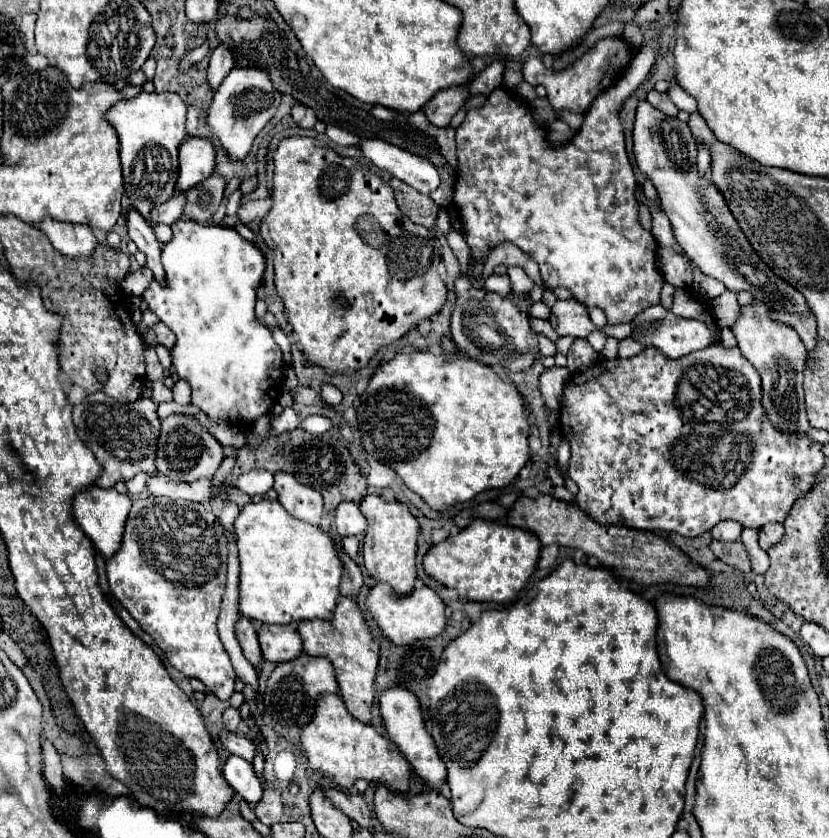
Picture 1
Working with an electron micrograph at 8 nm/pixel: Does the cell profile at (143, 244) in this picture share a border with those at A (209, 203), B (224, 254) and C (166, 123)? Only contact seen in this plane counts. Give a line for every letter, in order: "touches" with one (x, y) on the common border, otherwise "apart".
A: apart
B: touches (162, 267)
C: touches (138, 212)

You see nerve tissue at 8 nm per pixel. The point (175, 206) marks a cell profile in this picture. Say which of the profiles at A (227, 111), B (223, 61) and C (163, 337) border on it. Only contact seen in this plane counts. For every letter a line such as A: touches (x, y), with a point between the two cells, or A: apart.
A: apart
B: apart
C: apart

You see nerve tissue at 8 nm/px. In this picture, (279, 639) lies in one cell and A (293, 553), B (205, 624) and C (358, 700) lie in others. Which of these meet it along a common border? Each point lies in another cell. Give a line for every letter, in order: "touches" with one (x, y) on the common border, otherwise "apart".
A: touches (279, 624)
B: apart
C: touches (299, 637)

